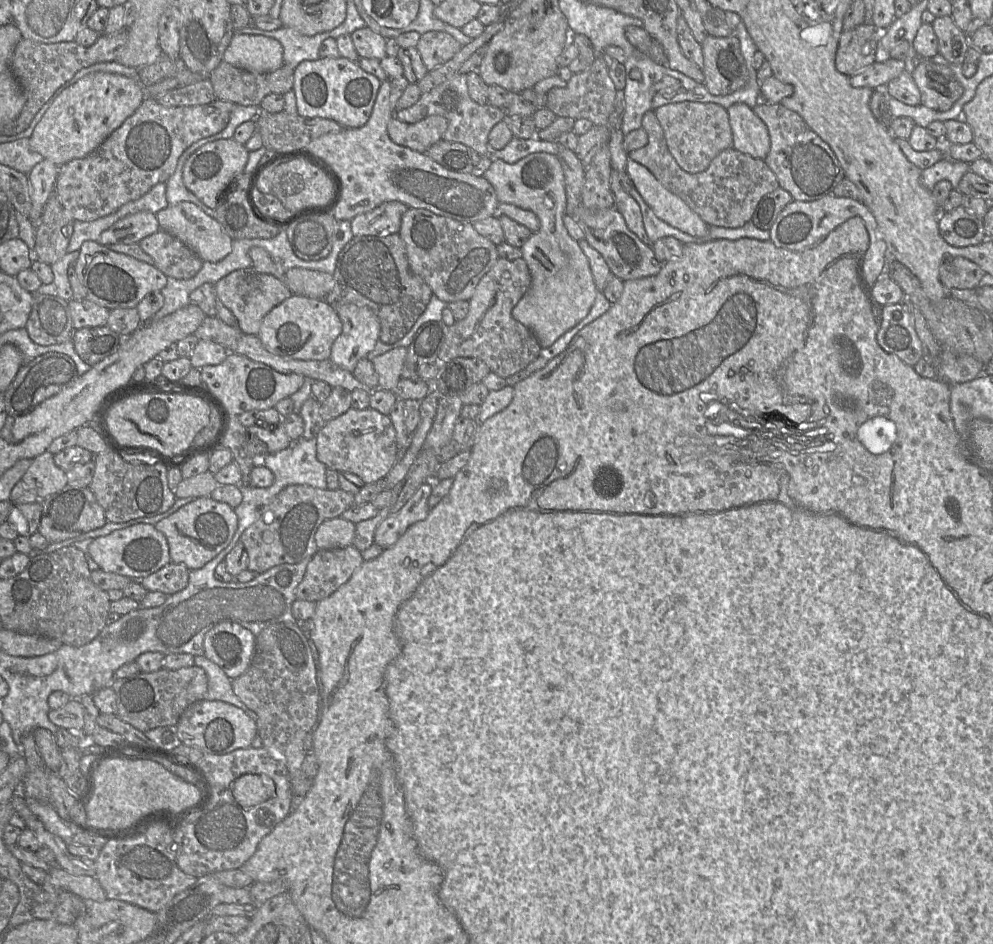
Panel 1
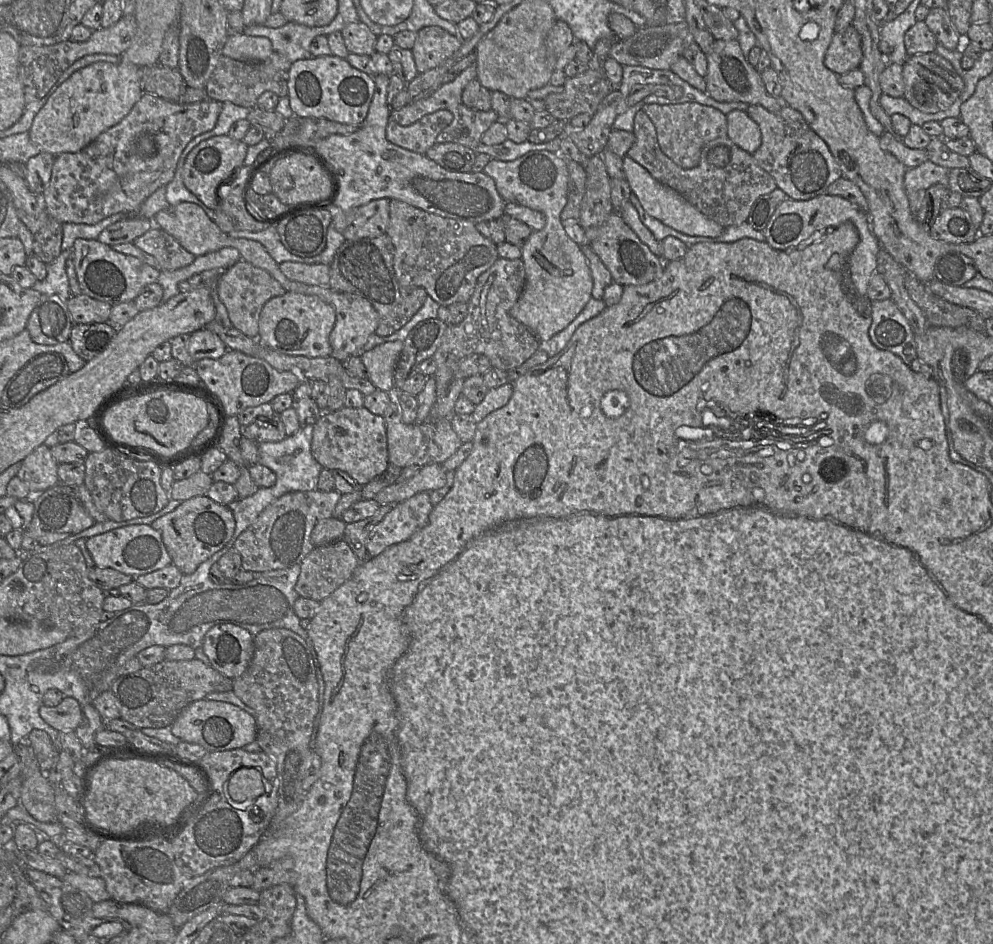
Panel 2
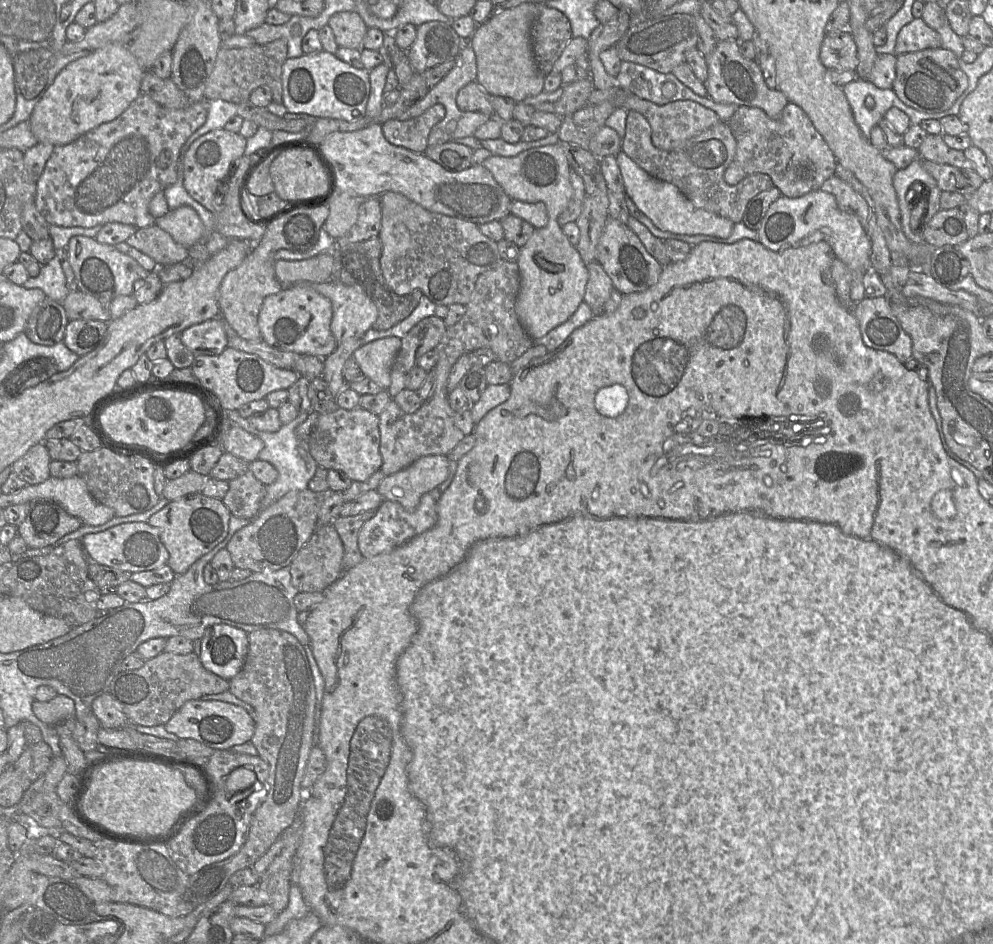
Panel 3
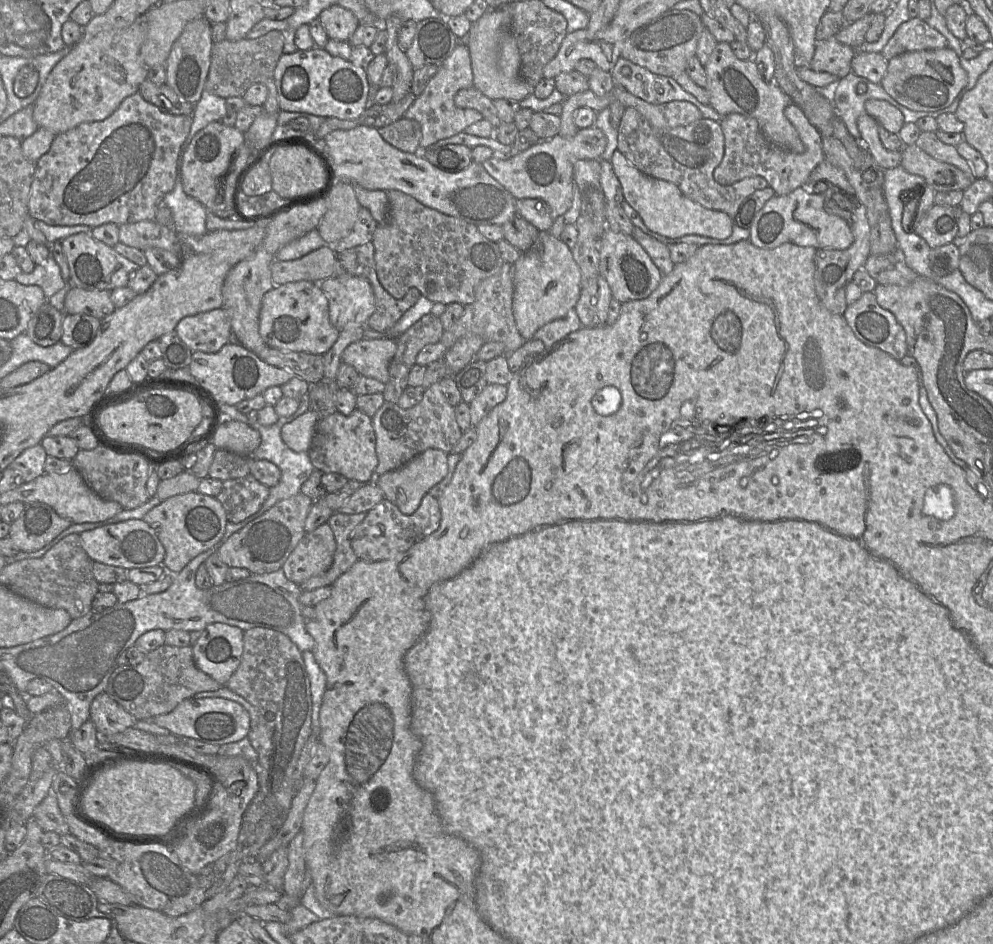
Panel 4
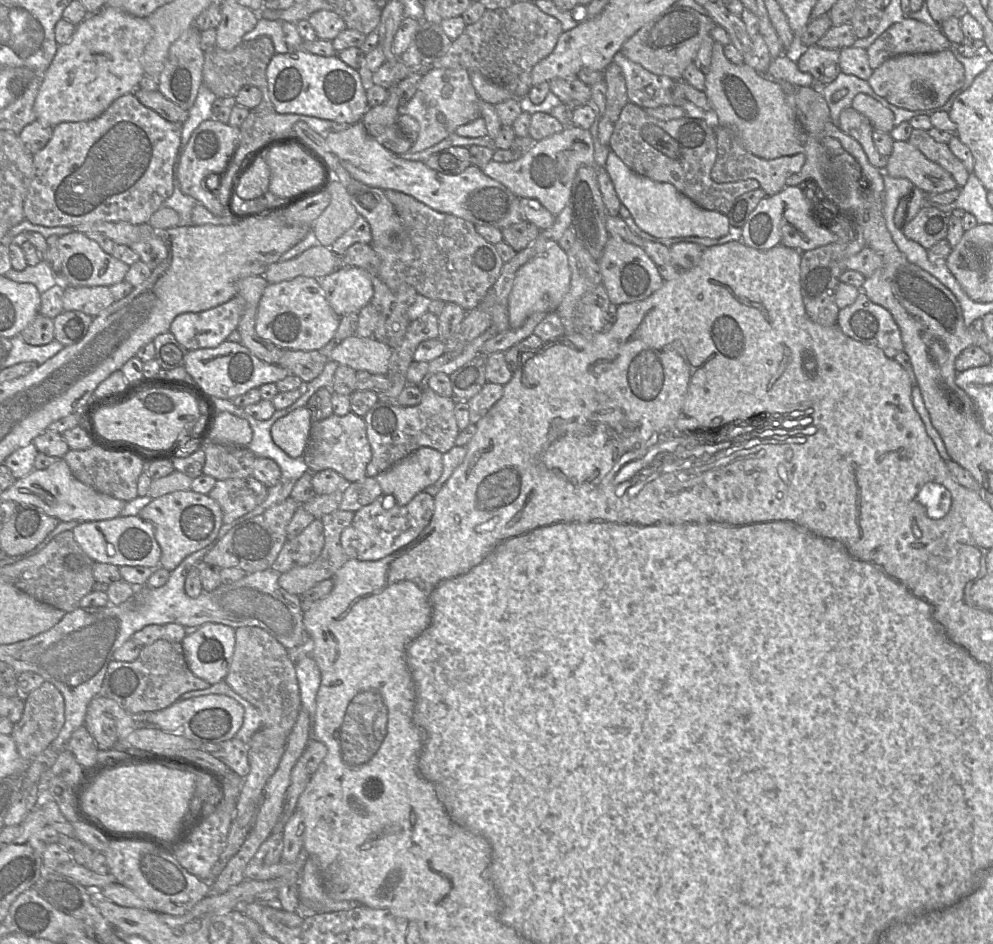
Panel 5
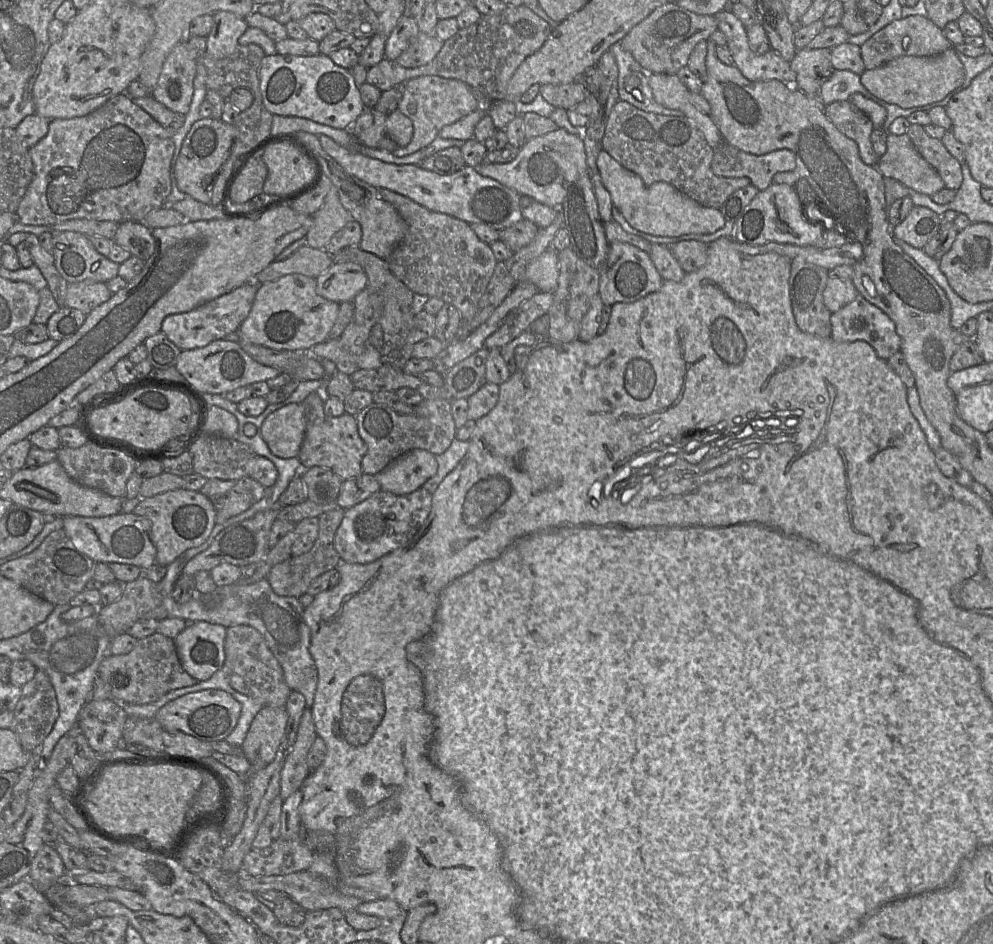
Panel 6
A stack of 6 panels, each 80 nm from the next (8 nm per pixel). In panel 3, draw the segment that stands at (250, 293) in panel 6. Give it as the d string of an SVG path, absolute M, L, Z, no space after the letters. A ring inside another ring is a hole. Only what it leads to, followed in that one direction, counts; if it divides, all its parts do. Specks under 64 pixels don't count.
M220 317L192 325L181 332L181 341L194 356L215 356L227 347L227 335Z

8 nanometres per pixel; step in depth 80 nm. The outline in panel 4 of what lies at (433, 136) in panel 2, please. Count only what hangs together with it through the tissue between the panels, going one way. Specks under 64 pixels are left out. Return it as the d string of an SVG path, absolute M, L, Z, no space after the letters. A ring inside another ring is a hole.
M402 117L378 130L386 142L401 151L421 155L425 150L419 146L422 132L420 124L415 120Z

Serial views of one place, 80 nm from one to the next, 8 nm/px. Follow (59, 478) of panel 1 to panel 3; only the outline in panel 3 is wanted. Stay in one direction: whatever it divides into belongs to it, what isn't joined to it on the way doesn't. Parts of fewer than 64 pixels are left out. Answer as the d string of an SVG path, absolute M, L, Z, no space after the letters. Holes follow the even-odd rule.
M41 442L31 447L11 467L27 485L35 485L44 482L51 476L49 471L51 461L44 442Z

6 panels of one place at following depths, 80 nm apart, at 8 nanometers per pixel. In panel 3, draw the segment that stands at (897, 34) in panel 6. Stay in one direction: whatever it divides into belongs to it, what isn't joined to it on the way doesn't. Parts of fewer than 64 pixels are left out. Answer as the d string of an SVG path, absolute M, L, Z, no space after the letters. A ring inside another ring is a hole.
M914 18L901 28L897 35L894 55L916 52L928 48L940 48L939 33L930 28L923 19Z

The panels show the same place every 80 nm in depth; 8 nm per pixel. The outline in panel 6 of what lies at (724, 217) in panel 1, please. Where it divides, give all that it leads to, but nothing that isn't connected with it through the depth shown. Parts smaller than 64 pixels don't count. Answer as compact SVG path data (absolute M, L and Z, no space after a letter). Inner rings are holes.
M619 100L613 107L602 138L602 149L624 168L639 175L646 184L667 182L705 207L720 209L726 199L736 190L751 185L749 178L718 177L711 170L714 149L706 142L701 131L685 116L666 116L645 112Z

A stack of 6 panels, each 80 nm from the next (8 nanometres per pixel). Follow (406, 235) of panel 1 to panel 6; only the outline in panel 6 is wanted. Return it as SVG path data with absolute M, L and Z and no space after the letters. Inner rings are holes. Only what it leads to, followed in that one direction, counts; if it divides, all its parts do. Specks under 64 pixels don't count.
M389 189L377 190L406 223L405 237L386 259L391 273L413 293L437 297L456 307L461 323L472 320L498 263L489 244L481 241L463 220L431 211Z

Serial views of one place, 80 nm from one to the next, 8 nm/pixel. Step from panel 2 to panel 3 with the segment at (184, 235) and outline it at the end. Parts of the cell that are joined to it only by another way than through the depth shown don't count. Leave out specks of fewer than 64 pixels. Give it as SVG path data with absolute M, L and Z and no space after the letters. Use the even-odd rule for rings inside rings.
M181 206L155 219L155 224L168 232L180 245L191 248L206 236L205 226L190 206Z

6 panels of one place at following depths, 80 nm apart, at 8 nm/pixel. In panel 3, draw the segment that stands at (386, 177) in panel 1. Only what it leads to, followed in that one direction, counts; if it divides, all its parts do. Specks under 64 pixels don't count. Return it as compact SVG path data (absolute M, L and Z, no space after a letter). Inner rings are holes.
M382 63L369 71L370 96L366 105L366 116L371 118L374 124L357 131L333 132L322 143L318 144L336 169L339 192L363 198L379 197L386 192L396 192L429 211L456 217L477 225L494 220L501 221L509 215L512 199L504 192L502 187L495 181L491 172L483 164L470 166L463 171L450 171L428 158L424 153L415 153L388 142L383 135L382 124L379 124L379 115L384 106L383 88L389 69L385 63Z

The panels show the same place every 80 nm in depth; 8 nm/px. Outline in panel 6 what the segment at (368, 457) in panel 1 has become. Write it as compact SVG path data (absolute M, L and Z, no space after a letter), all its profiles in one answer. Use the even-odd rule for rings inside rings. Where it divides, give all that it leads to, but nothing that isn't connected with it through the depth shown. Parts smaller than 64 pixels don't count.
M344 413L338 417L326 418L320 424L308 425L297 458L303 469L326 467L345 481L363 474L361 461L366 451L367 446L359 435L355 416Z

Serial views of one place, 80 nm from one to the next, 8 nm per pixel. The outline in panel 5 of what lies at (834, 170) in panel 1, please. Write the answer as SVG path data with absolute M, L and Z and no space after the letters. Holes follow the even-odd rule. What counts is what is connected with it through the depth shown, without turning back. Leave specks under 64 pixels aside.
M718 125L714 130L717 141L717 158L711 169L711 178L717 183L755 179L767 195L774 195L786 186L786 179L799 172L805 163L806 157L803 153L773 159L755 156L742 147L733 129Z

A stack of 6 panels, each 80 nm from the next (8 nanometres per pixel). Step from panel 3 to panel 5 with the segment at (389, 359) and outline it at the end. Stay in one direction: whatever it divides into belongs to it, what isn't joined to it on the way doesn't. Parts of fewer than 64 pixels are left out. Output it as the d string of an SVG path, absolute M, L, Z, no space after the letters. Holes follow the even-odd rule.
M348 337L337 343L329 354L329 360L358 371L386 374L392 348L373 337Z

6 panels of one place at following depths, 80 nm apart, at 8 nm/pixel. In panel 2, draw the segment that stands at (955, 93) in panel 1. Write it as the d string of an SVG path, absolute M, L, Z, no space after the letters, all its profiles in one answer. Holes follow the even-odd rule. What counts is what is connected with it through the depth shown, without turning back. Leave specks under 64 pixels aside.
M936 51L909 56L902 65L904 98L925 113L948 109L964 90L964 81L953 65Z

